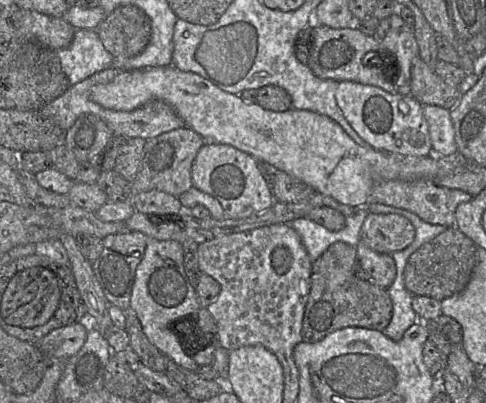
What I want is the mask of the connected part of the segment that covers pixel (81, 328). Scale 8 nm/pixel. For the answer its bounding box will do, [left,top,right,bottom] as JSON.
[36,322,87,359]

